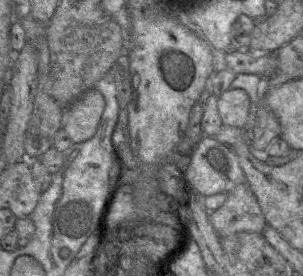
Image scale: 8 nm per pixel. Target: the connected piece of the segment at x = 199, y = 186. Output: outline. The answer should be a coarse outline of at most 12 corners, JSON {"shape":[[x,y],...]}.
{"shape":[[202,136],[187,184],[201,196],[246,183],[237,155]]}

